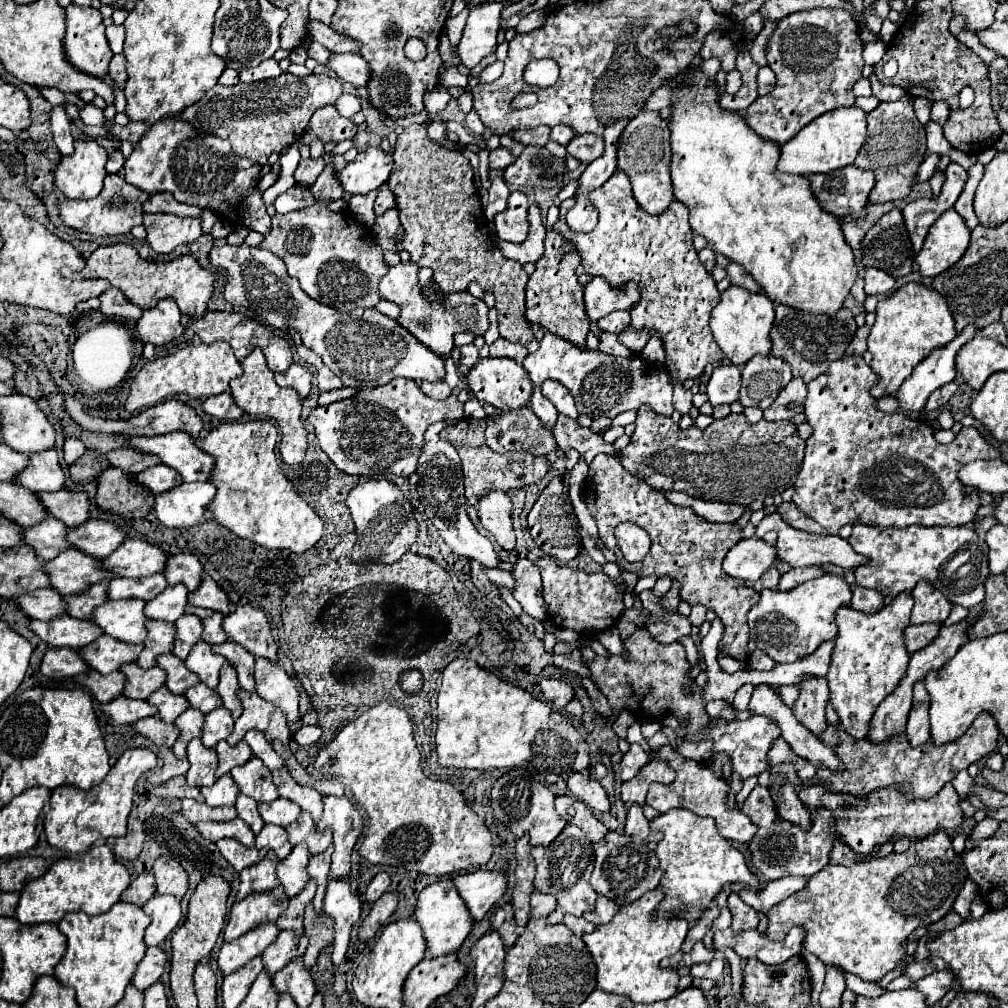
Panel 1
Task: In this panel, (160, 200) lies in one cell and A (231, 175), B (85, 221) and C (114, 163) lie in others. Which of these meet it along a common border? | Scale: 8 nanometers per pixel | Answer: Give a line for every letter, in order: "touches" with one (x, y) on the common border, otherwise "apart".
A: touches (176, 200)
B: touches (143, 203)
C: apart

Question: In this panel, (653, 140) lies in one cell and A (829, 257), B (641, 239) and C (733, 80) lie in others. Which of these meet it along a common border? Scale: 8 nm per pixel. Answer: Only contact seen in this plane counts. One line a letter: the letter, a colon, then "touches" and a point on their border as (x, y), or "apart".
A: touches (670, 160)
B: touches (635, 198)
C: apart

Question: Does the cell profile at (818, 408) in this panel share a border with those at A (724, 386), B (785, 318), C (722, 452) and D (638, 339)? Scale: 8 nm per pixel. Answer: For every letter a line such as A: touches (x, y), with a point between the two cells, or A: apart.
A: apart
B: touches (826, 370)
C: touches (801, 463)
D: apart

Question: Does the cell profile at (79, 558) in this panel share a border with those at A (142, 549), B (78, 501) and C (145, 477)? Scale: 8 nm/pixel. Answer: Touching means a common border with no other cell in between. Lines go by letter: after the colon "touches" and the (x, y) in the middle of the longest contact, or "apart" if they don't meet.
A: touches (105, 569)
B: apart
C: apart

